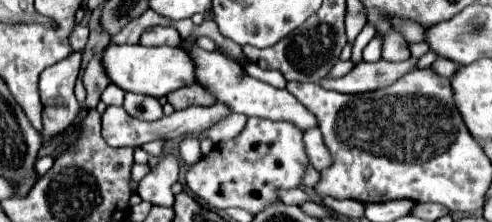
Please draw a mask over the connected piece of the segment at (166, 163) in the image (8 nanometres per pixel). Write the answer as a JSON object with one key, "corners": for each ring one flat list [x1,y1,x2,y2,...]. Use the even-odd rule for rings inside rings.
{"corners":[[164,156,152,168,152,172,138,182,136,194,150,204,172,206,174,204,172,184,176,180,178,180,178,160,176,156]]}

